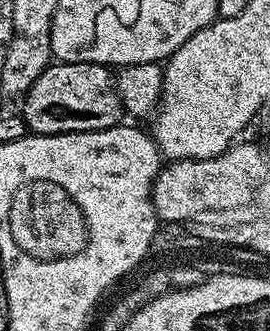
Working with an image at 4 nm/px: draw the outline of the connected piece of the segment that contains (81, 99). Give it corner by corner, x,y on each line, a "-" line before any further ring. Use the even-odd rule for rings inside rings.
87,62
50,63
35,78
23,97
23,117
30,133
38,136
68,132
98,132
122,123
123,109
117,93
115,76
106,65

